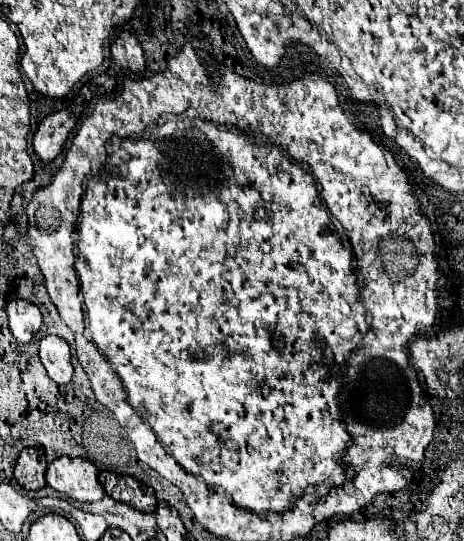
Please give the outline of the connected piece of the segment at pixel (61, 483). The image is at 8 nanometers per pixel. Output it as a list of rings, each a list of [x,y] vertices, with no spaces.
[[[57,458],[49,464],[45,480],[57,492],[77,502],[97,502],[105,496],[97,468],[83,458]]]

